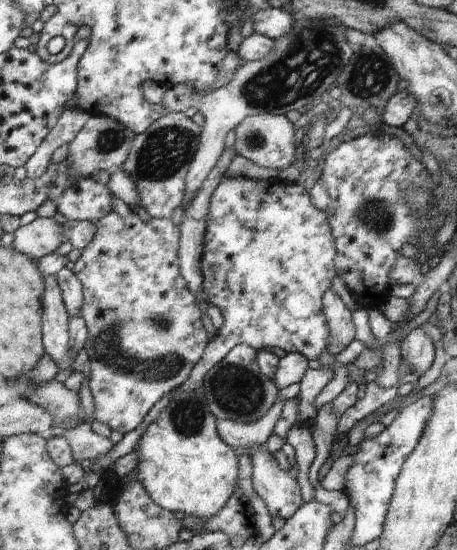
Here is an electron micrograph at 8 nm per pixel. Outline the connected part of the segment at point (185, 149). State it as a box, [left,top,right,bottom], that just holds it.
[121,111,205,220]

